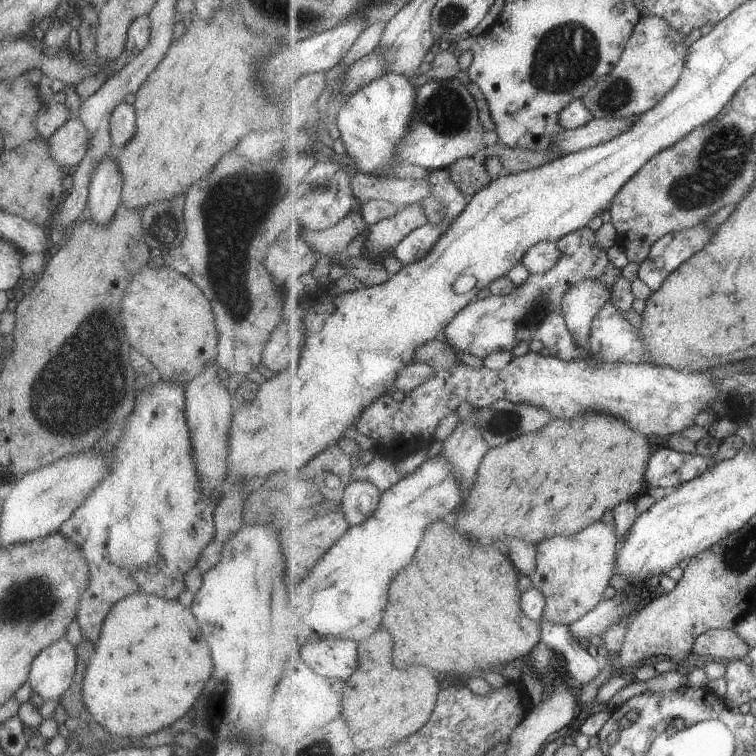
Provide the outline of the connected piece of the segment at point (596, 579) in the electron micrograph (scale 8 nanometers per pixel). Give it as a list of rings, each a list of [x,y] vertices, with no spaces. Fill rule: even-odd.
[[[598,521],[582,532],[568,535],[558,535],[552,540],[546,540],[535,548],[537,569],[529,576],[534,587],[539,588],[547,598],[545,610],[546,620],[571,625],[585,614],[592,612],[603,602],[608,586],[612,584],[612,575],[617,574],[617,560],[620,552],[621,536],[616,522],[604,524]]]

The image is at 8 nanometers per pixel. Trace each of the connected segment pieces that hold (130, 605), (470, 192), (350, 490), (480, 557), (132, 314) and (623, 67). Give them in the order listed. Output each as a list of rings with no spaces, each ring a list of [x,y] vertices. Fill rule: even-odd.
[[[134,593],[115,602],[106,615],[95,652],[85,672],[83,701],[89,714],[106,731],[126,740],[140,739],[186,716],[213,675],[213,670],[210,647],[192,608],[184,606],[179,600]]]
[[[474,157],[460,159],[451,167],[453,181],[458,188],[471,200],[485,188],[488,188],[495,180],[484,163],[475,160]]]
[[[352,480],[346,489],[342,505],[352,527],[373,518],[383,499],[383,493],[371,482]]]
[[[442,520],[430,527],[425,538],[411,564],[412,568],[406,567],[390,584],[388,614],[382,625],[396,636],[396,667],[412,668],[412,664],[418,664],[436,672],[446,670],[454,676],[469,674],[474,677],[530,656],[542,643],[542,624],[541,621],[530,620],[524,612],[523,593],[518,586],[522,572],[512,556],[506,556],[497,549],[490,550],[488,554],[486,547],[480,543],[454,536],[450,520]]]
[[[151,264],[146,265],[133,274],[130,286],[125,290],[121,319],[132,348],[144,354],[162,378],[182,381],[182,388],[202,373],[206,364],[218,364],[219,334],[210,301],[192,280],[166,264],[156,268],[151,267]]]
[[[643,17],[635,28],[622,60],[610,75],[606,75],[600,84],[592,88],[584,100],[596,119],[625,119],[632,115],[643,115],[658,106],[668,93],[676,88],[686,70],[690,52],[691,47],[688,48],[686,44],[686,35],[674,28],[666,17]]]

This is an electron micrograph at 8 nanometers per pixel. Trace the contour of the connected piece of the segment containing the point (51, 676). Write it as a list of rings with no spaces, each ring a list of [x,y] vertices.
[[[66,637],[48,645],[40,654],[37,654],[36,658],[31,662],[29,679],[27,681],[30,682],[32,692],[39,694],[45,701],[60,700],[61,696],[72,684],[76,663],[77,650]]]

